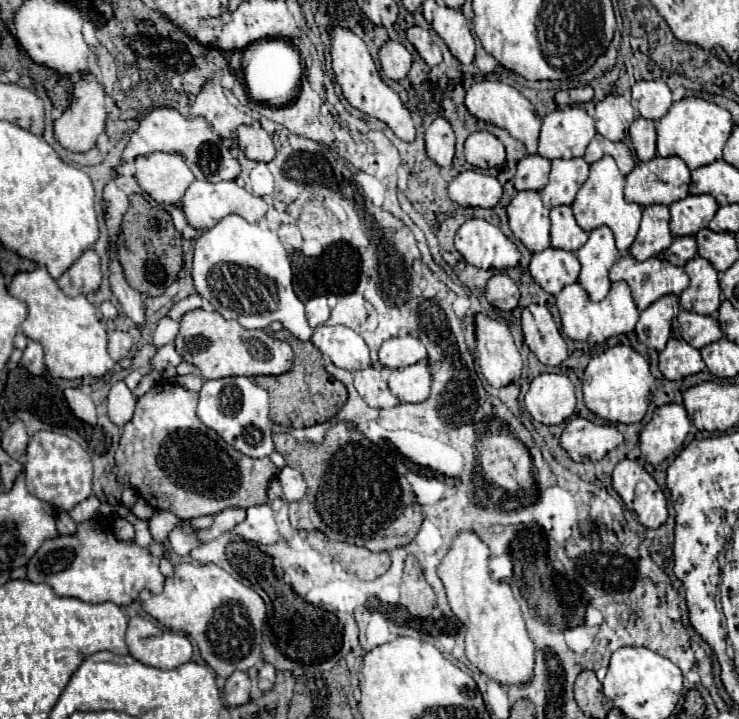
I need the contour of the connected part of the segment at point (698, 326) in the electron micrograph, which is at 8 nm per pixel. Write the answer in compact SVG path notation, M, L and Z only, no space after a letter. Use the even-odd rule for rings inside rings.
M681 311L677 321L679 321L679 331L681 331L683 341L687 341L695 349L701 349L701 347L705 347L713 341L719 341L723 337L721 327L715 317Z

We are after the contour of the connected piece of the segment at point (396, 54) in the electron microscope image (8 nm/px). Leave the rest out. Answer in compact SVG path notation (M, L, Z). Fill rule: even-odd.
M387 41L381 47L379 61L381 61L383 73L393 81L405 79L411 69L411 53L397 41Z

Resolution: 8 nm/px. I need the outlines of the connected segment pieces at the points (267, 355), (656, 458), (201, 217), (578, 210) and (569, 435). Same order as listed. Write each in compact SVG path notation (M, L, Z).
M195 309L183 315L175 339L177 353L183 361L193 363L203 379L221 379L233 375L281 375L293 365L293 349L285 341L277 341L263 329L245 329L237 321L227 321L217 311Z
M669 403L657 407L639 437L641 457L653 465L665 461L683 447L689 429L691 421L687 419L687 411L683 405Z
M193 181L189 185L189 189L183 195L183 213L187 217L187 223L193 229L211 229L217 225L217 221L221 221L223 217L235 213L241 215L243 219L247 219L249 223L259 221L261 217L265 217L267 213L267 203L261 197L255 197L251 193L247 193L243 187L239 187L235 181L221 181L221 183L211 183L211 181Z
M603 157L591 165L589 179L579 189L579 193L571 205L575 221L583 231L593 231L601 225L607 225L613 231L615 241L617 241L617 249L621 253L625 253L631 247L631 243L637 237L639 223L641 223L641 207L635 203L627 203L623 199L623 187L625 187L625 177L619 173L613 157Z
M581 417L571 419L561 435L561 447L573 461L581 461L581 457L601 461L619 443L623 443L623 435L617 431L617 427L595 425Z

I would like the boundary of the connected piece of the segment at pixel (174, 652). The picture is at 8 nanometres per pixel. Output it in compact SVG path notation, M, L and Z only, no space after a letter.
M141 615L129 619L125 643L137 661L157 669L175 669L191 661L193 651L193 645L183 633L165 631L149 637L149 621Z

